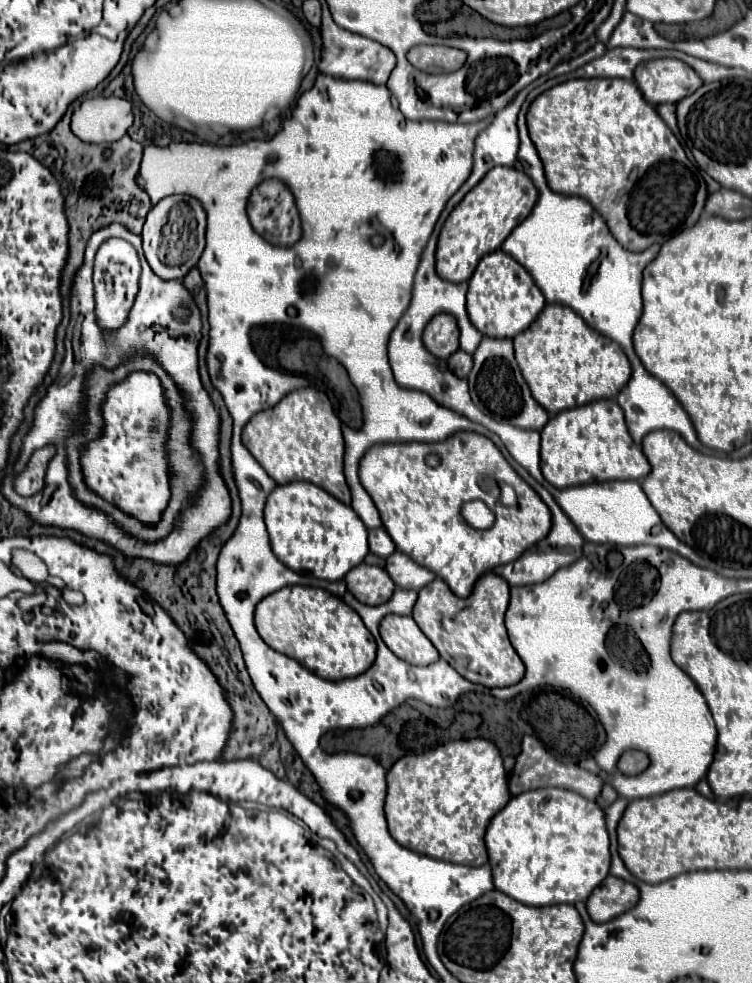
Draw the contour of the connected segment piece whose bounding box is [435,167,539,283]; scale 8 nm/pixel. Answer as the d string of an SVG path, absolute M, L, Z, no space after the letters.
M493 167L477 187L473 187L463 201L451 211L437 243L437 275L451 283L469 281L479 259L501 247L505 237L531 213L537 203L537 189L533 181L513 167Z

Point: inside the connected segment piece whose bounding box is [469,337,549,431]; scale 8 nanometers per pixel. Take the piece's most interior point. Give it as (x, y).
(496, 384)

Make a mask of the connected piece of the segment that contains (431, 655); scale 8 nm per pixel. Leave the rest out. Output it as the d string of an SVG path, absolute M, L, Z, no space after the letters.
M387 615L381 621L381 639L403 661L413 665L429 665L439 659L433 643L421 633L409 615Z

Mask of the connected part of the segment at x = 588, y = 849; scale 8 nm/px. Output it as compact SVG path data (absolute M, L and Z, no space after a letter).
M535 789L513 797L485 833L493 885L523 905L547 907L585 901L609 875L609 835L605 813L567 789Z

